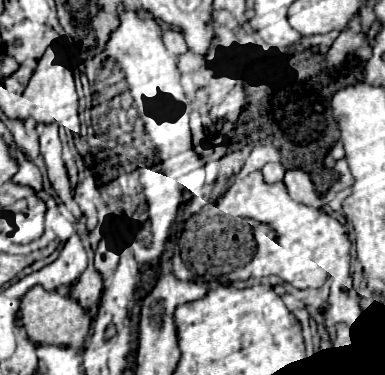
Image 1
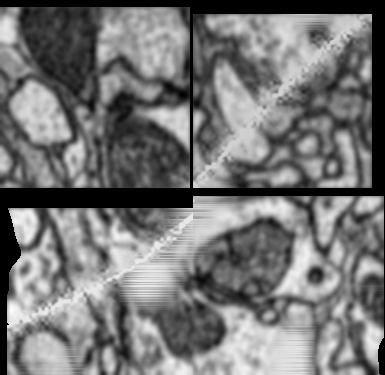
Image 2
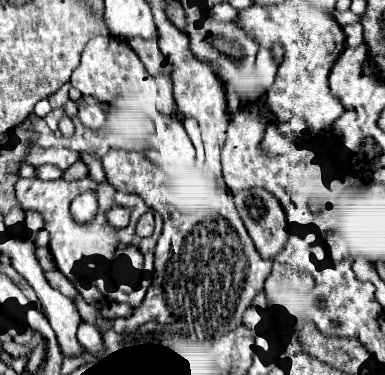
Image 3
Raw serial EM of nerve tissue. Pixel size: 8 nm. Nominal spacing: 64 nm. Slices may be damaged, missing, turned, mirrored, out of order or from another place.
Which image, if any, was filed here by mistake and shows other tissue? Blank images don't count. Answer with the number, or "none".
3

